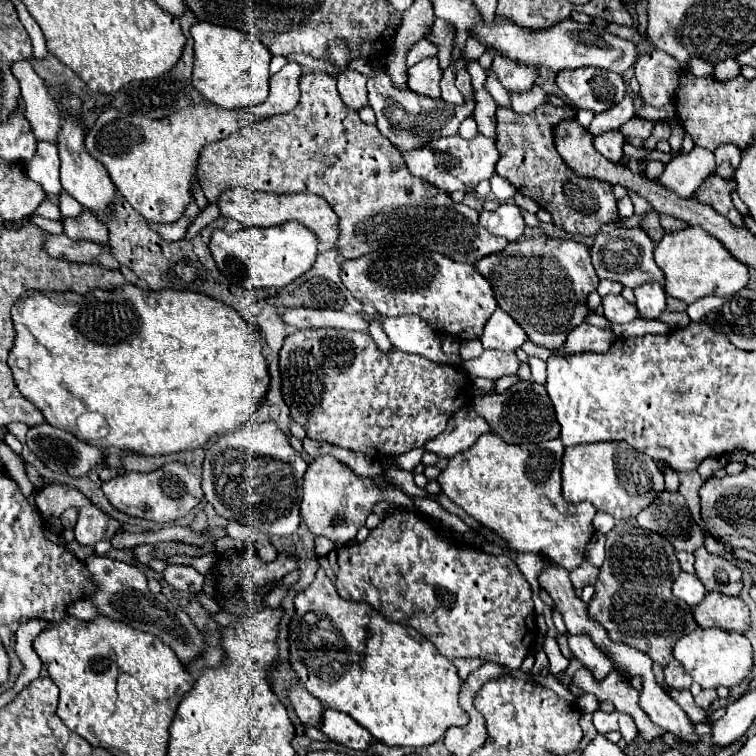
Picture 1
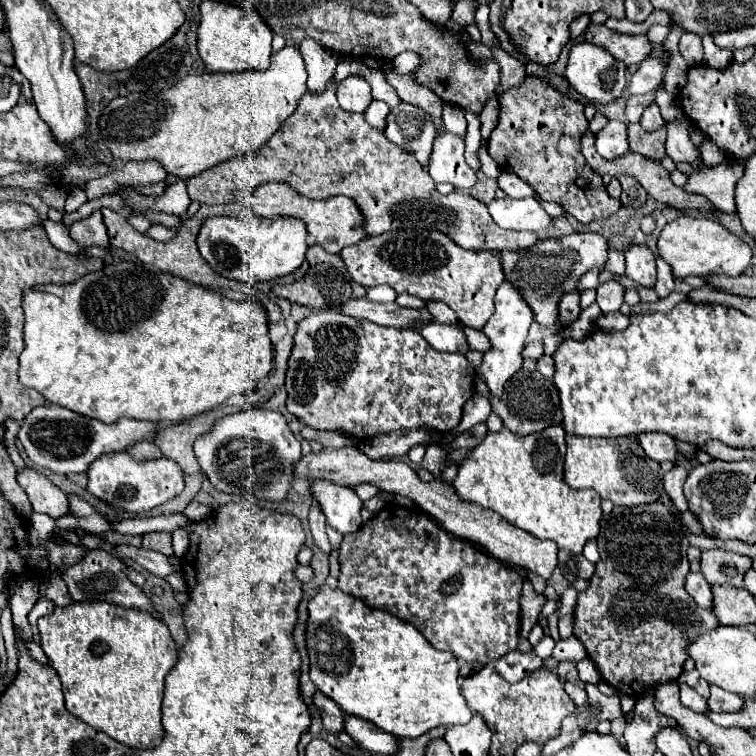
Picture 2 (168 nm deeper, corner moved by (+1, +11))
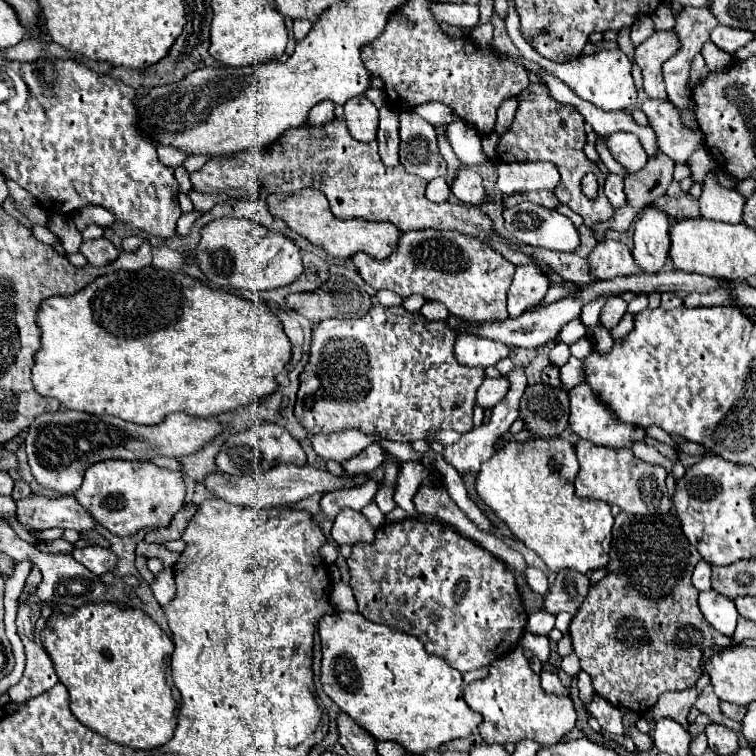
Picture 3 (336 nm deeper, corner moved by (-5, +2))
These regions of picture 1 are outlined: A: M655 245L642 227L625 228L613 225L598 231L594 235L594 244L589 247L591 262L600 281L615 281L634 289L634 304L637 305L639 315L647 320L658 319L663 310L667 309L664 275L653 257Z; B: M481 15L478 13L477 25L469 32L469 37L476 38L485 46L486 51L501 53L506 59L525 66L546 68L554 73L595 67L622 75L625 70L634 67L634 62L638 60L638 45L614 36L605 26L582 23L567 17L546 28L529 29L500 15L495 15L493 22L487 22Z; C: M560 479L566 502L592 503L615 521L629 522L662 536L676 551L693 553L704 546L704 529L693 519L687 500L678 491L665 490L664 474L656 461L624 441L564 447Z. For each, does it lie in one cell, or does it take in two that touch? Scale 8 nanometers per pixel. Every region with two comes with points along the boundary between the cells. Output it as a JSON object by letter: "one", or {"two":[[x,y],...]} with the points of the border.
{"A":{"two":[[662,284],[651,281],[638,285],[634,289]]},"B":"one","C":{"two":[[664,489],[635,516],[625,521]]}}

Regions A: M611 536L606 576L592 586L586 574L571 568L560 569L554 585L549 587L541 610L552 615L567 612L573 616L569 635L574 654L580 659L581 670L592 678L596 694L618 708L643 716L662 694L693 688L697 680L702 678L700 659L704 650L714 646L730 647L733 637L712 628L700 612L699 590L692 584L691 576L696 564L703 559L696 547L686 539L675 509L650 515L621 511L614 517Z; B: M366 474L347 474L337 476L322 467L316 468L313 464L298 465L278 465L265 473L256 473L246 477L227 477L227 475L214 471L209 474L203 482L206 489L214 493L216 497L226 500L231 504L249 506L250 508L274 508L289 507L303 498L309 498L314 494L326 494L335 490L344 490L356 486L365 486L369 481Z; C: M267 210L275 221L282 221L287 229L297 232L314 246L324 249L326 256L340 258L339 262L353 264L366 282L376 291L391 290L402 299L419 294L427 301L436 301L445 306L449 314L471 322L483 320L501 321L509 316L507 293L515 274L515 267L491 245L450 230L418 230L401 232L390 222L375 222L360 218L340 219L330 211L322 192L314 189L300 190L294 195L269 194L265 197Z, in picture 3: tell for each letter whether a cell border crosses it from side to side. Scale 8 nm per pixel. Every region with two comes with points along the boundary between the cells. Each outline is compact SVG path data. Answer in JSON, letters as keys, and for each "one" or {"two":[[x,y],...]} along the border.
{"A":{"two":[[591,585],[583,601],[573,616]]},"B":"one","C":{"two":[[401,232],[393,250],[386,257],[380,259],[364,251],[356,251],[348,260]]}}

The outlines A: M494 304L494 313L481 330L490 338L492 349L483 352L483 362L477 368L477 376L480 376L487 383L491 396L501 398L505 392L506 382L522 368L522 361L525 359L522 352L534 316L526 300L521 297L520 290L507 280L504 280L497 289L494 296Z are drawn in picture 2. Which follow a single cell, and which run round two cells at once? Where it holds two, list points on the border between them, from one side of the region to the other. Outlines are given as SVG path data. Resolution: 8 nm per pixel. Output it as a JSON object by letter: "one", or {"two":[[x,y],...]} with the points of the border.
{"A":"one"}

